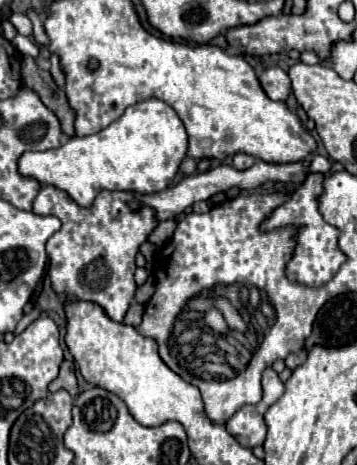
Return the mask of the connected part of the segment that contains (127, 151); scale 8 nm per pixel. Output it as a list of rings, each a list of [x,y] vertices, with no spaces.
[[[152,98],[128,106],[126,112],[116,122],[112,122],[98,134],[84,136],[84,138],[74,136],[56,150],[24,152],[18,160],[18,172],[26,178],[34,178],[42,186],[50,184],[68,192],[72,200],[76,200],[76,204],[88,208],[88,204],[92,204],[92,200],[102,190],[132,190],[138,194],[152,194],[168,188],[178,172],[182,158],[186,156],[186,148],[188,148],[188,136],[178,114],[166,102]]]

